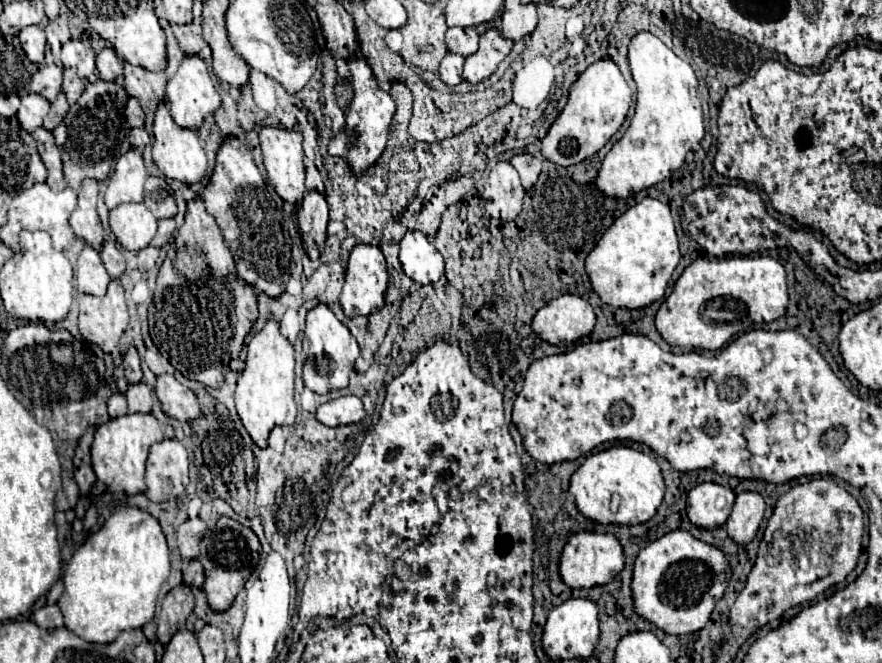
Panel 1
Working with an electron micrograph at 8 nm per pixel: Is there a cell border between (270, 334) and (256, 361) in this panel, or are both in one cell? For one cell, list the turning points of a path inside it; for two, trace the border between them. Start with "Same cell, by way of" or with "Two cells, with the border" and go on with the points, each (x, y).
Same cell, by way of (267, 349)

